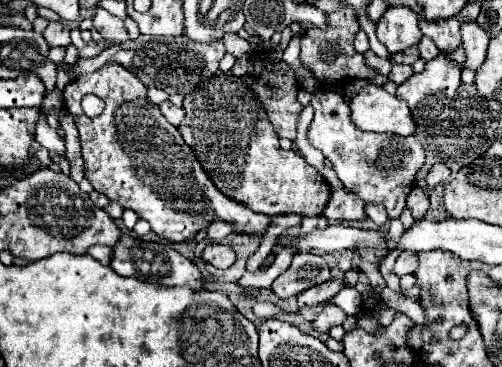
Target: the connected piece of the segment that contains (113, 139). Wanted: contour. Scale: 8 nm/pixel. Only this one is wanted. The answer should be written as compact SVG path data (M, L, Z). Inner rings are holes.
M106 63L104 67L100 67L98 71L94 71L94 73L90 73L90 75L80 75L80 77L76 77L72 83L68 83L66 85L66 89L64 89L64 105L66 105L66 109L74 115L74 121L76 121L76 127L78 127L78 131L80 131L80 143L82 143L82 157L84 157L84 167L86 167L86 179L90 179L92 181L92 185L94 185L94 189L98 191L98 193L104 193L110 201L120 201L120 205L124 207L124 209L134 209L136 213L138 213L138 217L140 219L146 219L150 225L152 225L152 231L156 233L156 235L160 235L162 239L166 239L166 241L170 241L170 243L182 243L182 241L188 241L188 239L192 239L198 231L202 231L202 229L206 229L208 227L208 223L212 223L214 219L222 219L222 221L228 221L232 227L234 227L234 231L236 233L264 233L270 225L272 225L272 219L268 217L268 215L262 215L262 213L254 213L250 207L246 207L244 203L238 203L238 201L234 201L234 199L230 199L230 197L226 197L224 193L220 193L218 189L216 189L216 185L210 181L210 177L206 175L206 171L202 169L202 165L198 163L198 159L194 157L194 153L192 153L192 149L184 143L184 139L182 139L182 135L180 135L180 131L172 125L172 123L168 123L166 121L166 117L160 113L160 109L156 107L156 105L152 105L152 101L148 101L148 89L138 81L138 77L136 75L132 75L128 69L124 69L122 65L118 65L118 63ZM86 93L94 93L94 95L98 95L104 103L106 103L106 109L98 115L98 117L86 117L84 113L82 113L82 107L80 107L80 101L82 101L82 97L86 95Z

